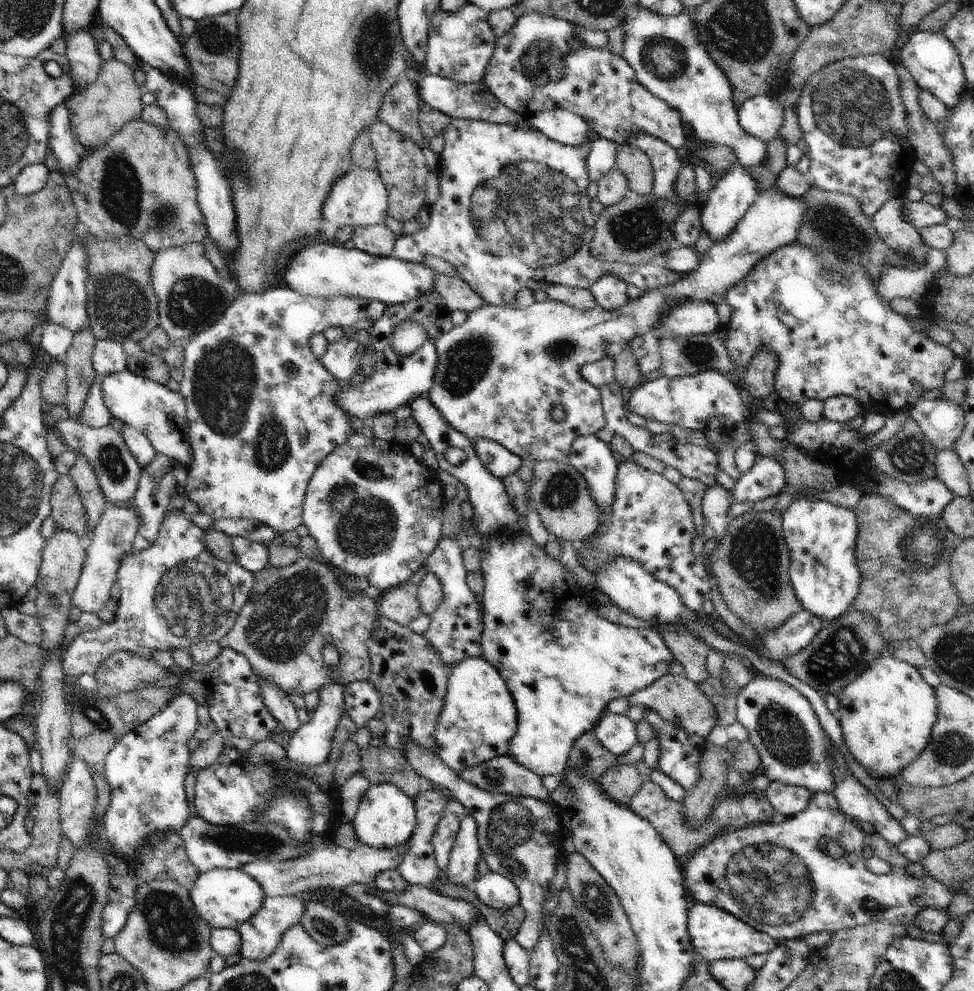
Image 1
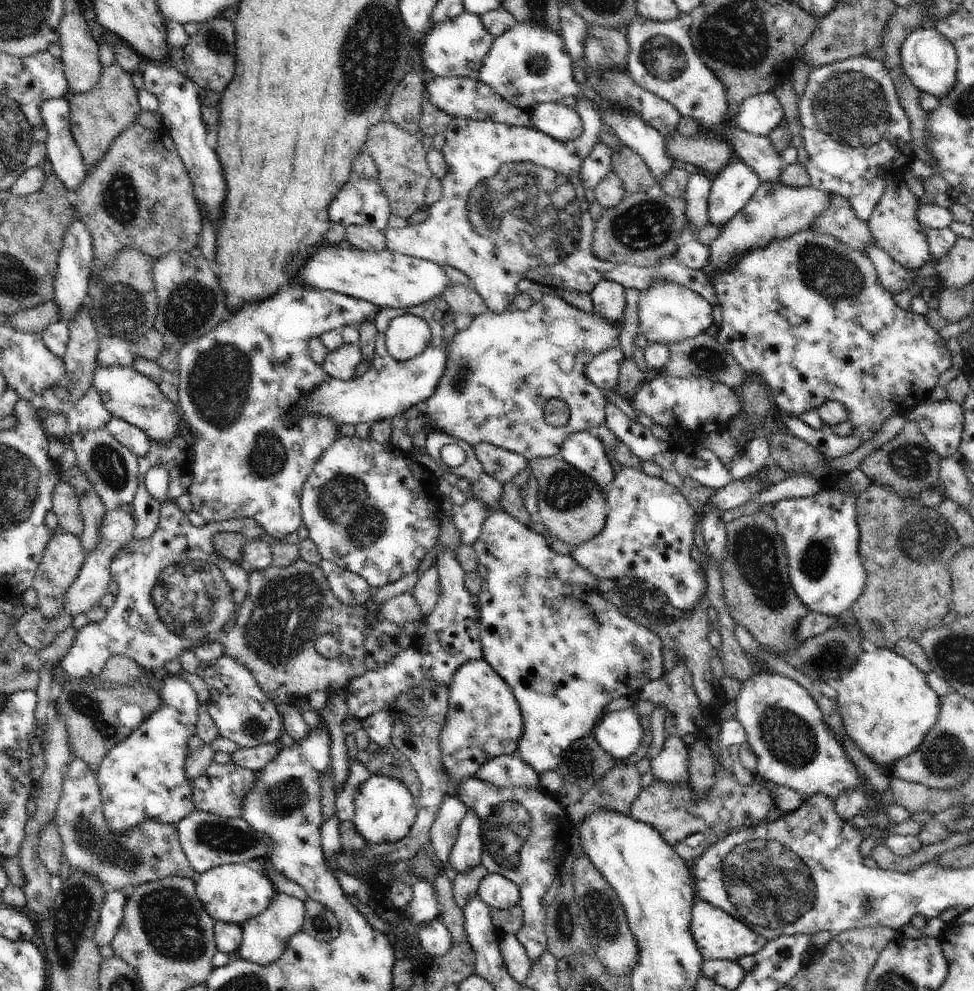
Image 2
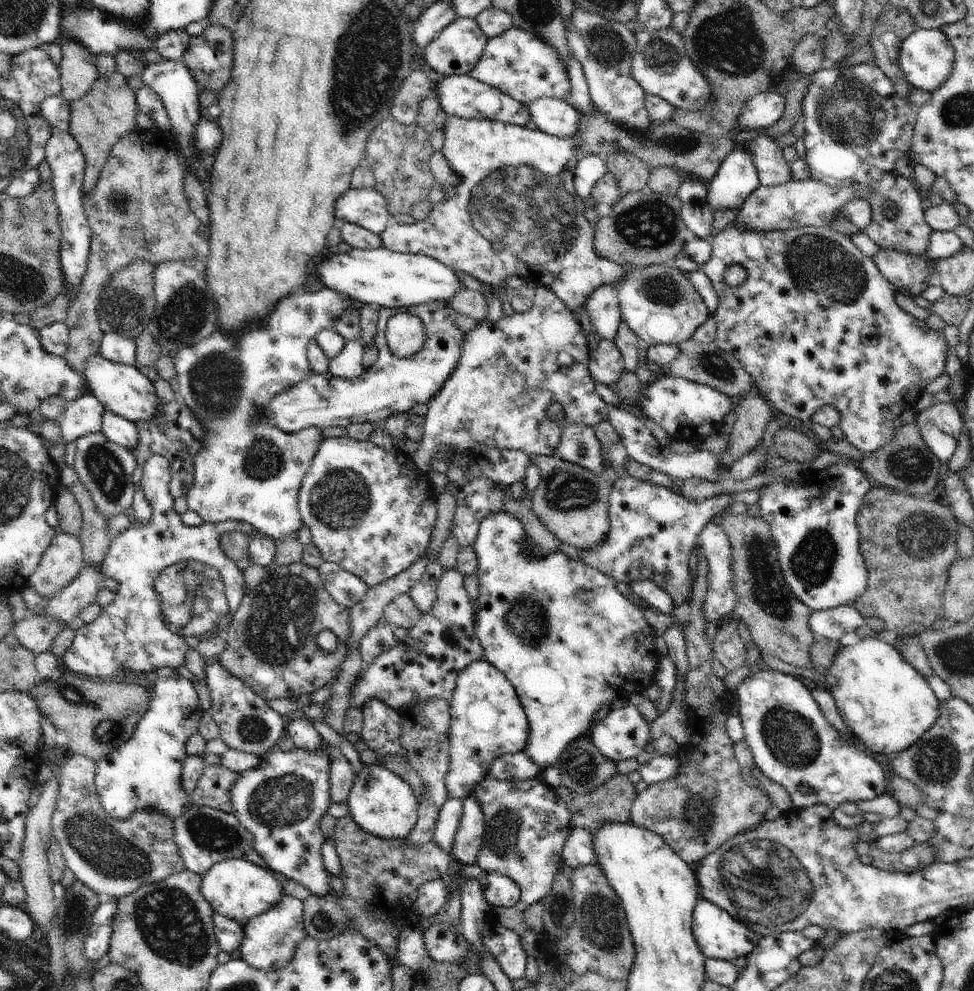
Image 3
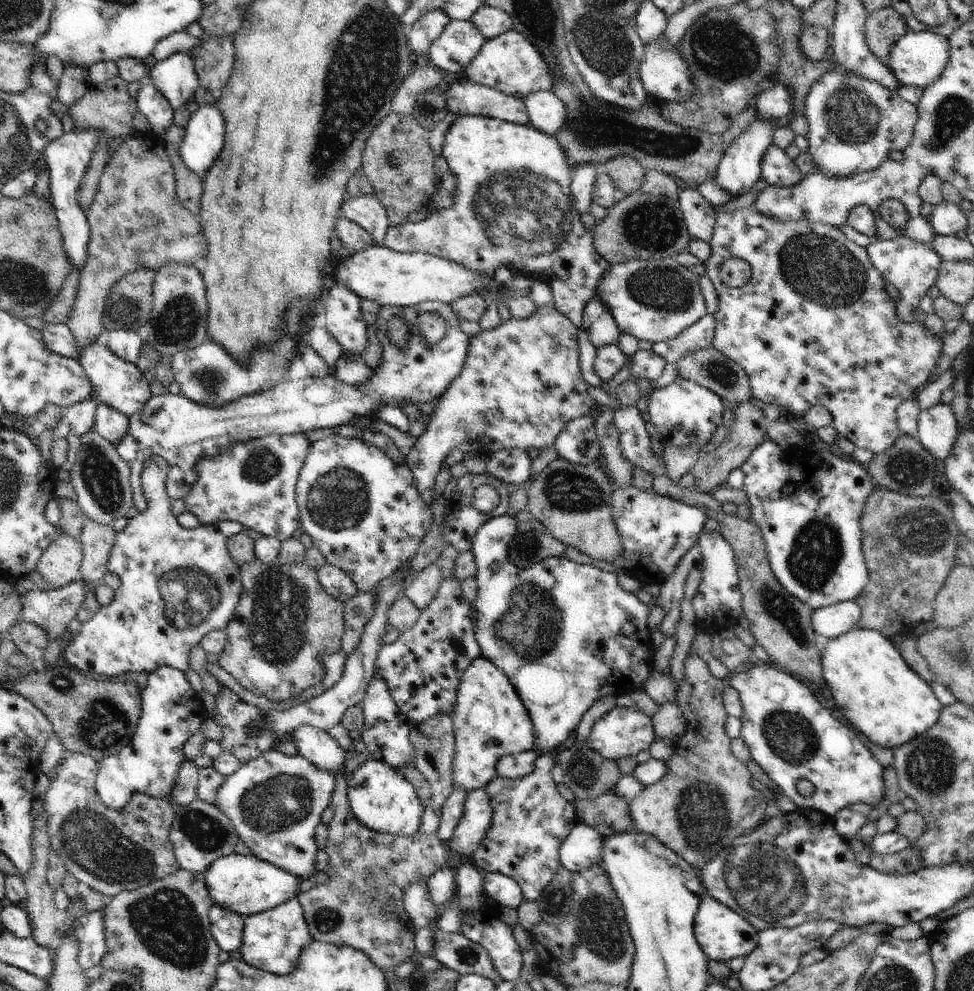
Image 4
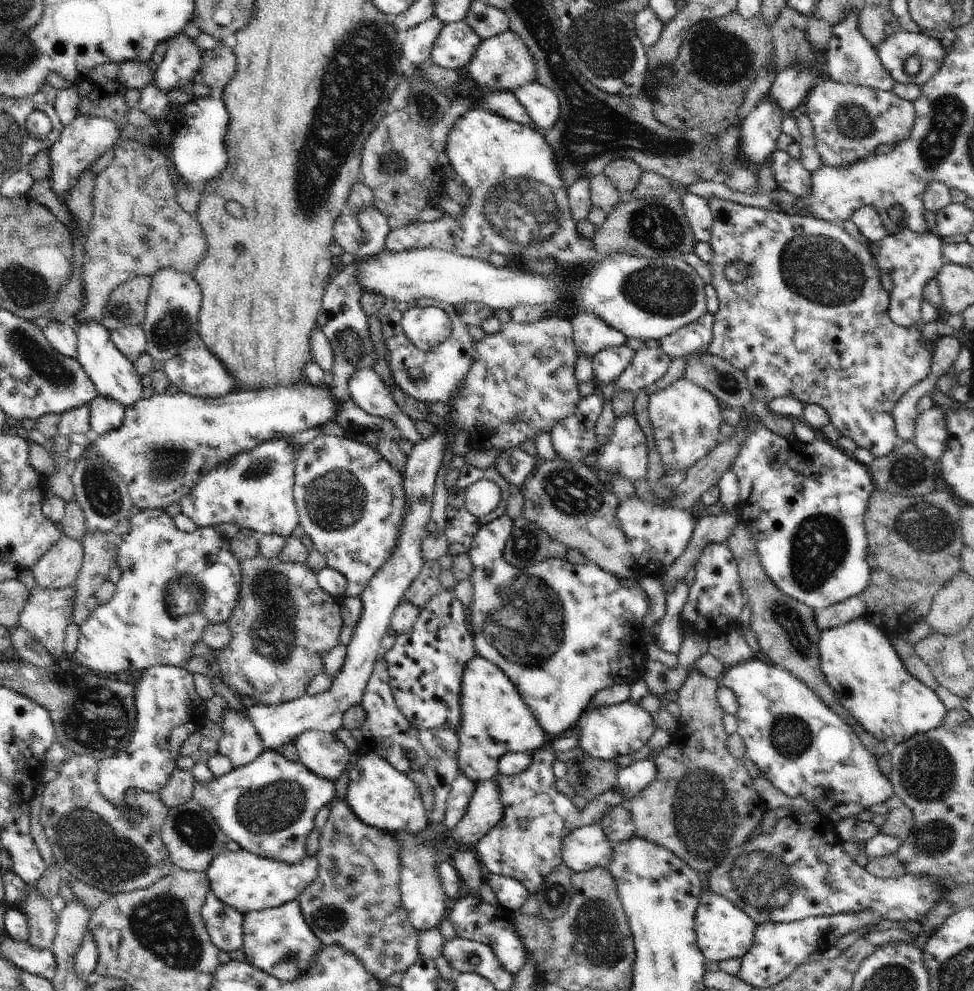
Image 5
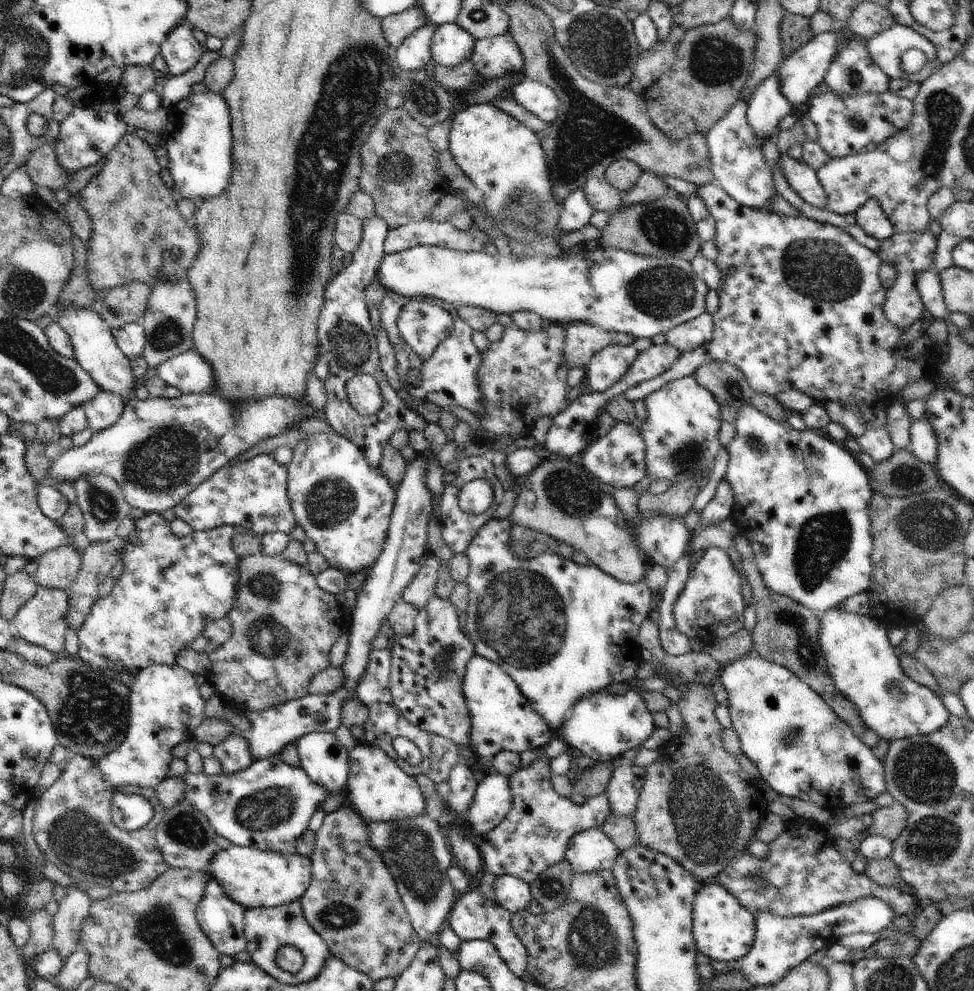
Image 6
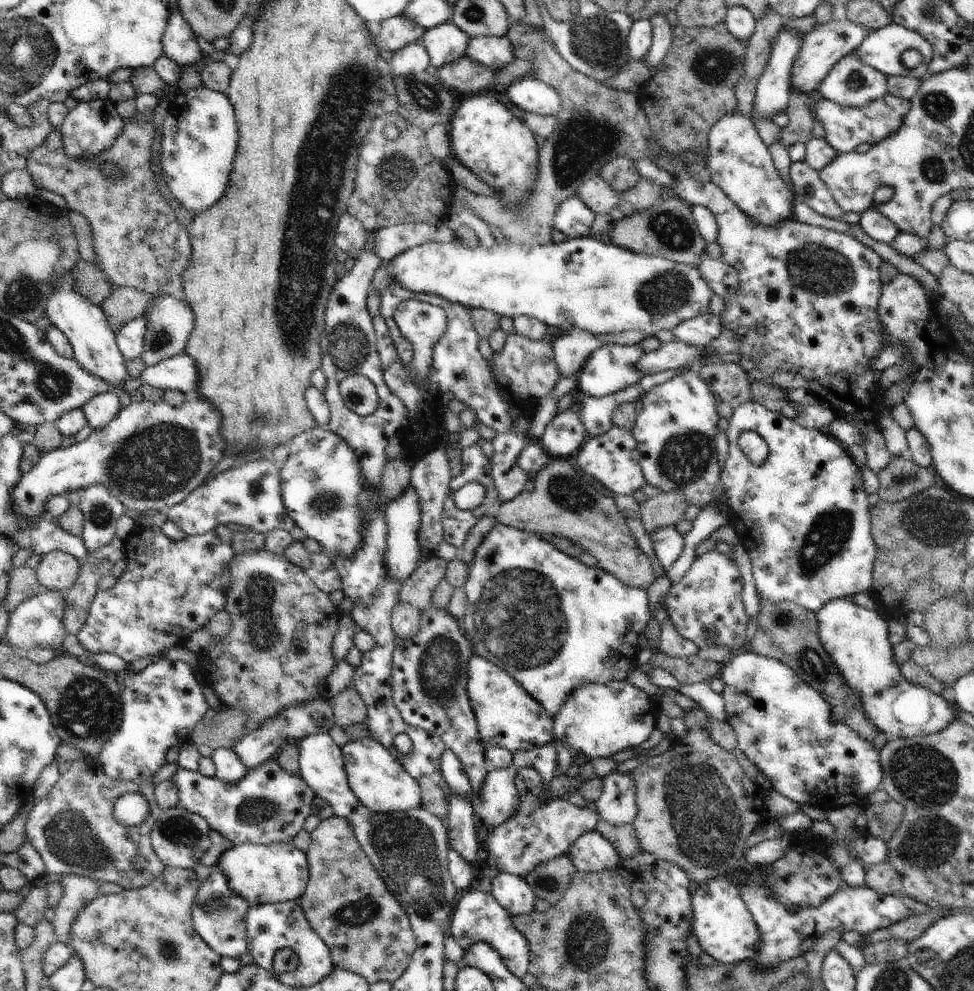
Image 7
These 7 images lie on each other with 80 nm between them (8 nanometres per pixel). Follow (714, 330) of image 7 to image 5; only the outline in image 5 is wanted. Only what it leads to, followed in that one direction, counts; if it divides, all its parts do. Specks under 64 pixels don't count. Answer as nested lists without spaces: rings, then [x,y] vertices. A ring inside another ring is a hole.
[[[707,312],[698,320],[663,338],[658,347],[671,359],[706,353],[713,339],[714,322],[715,317]]]

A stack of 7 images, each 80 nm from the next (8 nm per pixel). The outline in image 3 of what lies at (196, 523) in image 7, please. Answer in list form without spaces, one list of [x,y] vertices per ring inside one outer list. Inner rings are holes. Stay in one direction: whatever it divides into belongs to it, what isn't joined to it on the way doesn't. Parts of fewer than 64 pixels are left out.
[[[328,287],[315,292],[290,294],[284,296],[264,320],[250,322],[244,330],[238,330],[240,336],[226,330],[216,330],[206,340],[176,353],[173,358],[175,375],[180,384],[177,396],[198,416],[197,420],[206,430],[201,449],[193,462],[193,485],[185,494],[188,508],[199,514],[205,523],[247,522],[264,537],[274,541],[284,540],[303,527],[299,511],[299,490],[304,475],[325,439],[323,428],[308,427],[295,433],[284,432],[264,418],[266,407],[274,397],[314,374],[307,357],[309,342],[321,330],[332,329],[345,313],[360,308],[361,315],[362,306]]]

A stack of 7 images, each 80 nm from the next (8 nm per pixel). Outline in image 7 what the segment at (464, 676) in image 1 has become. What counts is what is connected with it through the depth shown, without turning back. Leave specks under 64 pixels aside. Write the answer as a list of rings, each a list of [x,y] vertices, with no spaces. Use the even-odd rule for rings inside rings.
[[[476,654],[467,667],[467,693],[483,749],[504,747],[515,753],[554,741],[553,718],[506,671]]]

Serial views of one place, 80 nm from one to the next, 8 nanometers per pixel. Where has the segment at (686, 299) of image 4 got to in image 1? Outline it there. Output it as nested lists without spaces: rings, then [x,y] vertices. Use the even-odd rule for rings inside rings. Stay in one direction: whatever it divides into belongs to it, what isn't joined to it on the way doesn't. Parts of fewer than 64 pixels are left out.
[[[691,301],[690,303],[680,303],[663,315],[662,324],[654,330],[654,334],[658,334],[660,340],[668,335],[714,335],[720,328],[724,328],[724,326],[720,323],[720,316],[718,316],[715,304]]]

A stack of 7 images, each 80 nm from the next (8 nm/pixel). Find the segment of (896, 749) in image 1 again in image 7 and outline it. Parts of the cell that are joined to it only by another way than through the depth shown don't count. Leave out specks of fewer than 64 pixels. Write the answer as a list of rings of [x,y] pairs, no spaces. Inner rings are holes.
[[[851,597],[834,599],[825,604],[817,613],[819,639],[822,646],[829,652],[830,658],[837,664],[839,674],[845,685],[862,703],[867,719],[877,728],[878,732],[894,738],[922,737],[940,732],[956,717],[956,706],[950,696],[934,694],[928,687],[915,685],[902,676],[901,668],[894,659],[894,650],[889,639],[889,626],[881,617],[877,608],[865,609],[855,605]]]

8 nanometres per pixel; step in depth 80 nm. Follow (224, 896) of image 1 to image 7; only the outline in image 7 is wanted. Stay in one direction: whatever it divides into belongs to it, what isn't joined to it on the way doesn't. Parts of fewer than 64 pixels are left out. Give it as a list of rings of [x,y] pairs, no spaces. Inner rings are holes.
[[[246,842],[234,845],[220,855],[216,864],[226,875],[230,890],[251,905],[298,900],[309,881],[309,862],[306,853],[293,847],[292,843],[257,845]]]

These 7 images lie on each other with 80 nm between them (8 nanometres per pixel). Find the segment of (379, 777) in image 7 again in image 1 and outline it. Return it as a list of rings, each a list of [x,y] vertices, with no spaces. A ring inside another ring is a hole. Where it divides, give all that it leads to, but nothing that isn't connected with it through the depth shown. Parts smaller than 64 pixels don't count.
[[[384,783],[369,786],[350,822],[354,827],[359,843],[364,843],[373,849],[390,850],[409,842],[416,826],[415,814],[416,808],[413,799],[406,796],[397,786]]]

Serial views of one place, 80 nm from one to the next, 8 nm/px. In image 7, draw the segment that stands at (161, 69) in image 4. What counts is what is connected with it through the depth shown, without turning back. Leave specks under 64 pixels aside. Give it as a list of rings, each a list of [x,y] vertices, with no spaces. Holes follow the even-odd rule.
[[[171,11],[168,26],[163,34],[164,55],[173,60],[181,70],[188,66],[196,66],[202,58],[196,33],[181,11]]]

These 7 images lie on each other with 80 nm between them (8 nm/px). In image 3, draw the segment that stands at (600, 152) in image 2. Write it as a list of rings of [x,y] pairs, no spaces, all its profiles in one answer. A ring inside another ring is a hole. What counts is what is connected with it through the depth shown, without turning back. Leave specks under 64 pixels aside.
[[[588,154],[580,159],[573,178],[576,195],[586,202],[596,182],[606,173],[608,173],[607,162],[601,156]]]

